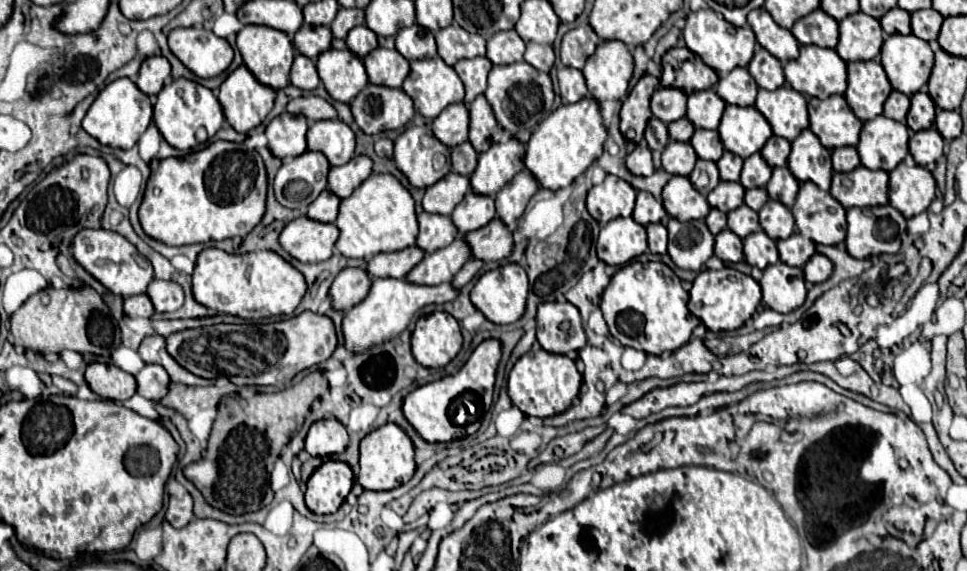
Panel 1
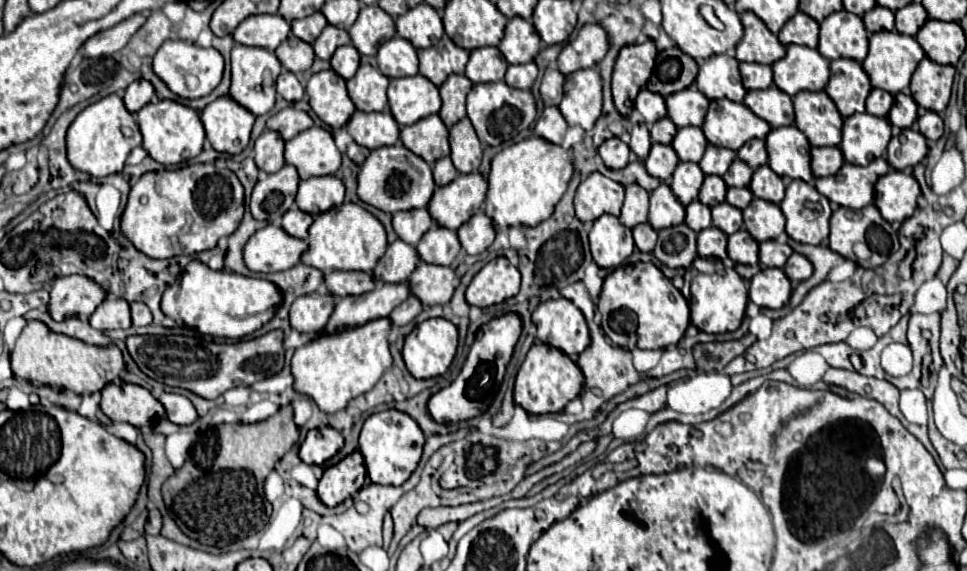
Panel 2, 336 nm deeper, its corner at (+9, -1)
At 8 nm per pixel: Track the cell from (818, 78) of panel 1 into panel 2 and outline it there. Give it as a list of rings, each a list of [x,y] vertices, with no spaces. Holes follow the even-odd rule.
[[[791,44],[785,58],[773,64],[773,82],[789,96],[801,90],[819,92],[829,82],[829,60],[819,50]]]

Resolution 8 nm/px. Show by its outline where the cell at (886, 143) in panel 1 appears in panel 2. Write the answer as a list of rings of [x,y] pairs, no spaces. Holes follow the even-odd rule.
[[[853,114],[843,122],[843,140],[839,144],[847,162],[857,166],[867,166],[871,160],[881,158],[891,140],[891,124],[885,118],[875,118],[871,114]]]

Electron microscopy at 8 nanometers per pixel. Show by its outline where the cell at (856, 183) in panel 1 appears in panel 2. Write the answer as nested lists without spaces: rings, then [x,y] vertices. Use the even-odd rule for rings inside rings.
[[[875,158],[867,166],[855,166],[845,162],[837,174],[817,178],[815,188],[831,202],[857,210],[873,202],[875,182],[887,172],[889,164],[883,158]]]

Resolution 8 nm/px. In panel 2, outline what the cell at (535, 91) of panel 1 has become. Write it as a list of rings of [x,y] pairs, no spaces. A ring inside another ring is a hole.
[[[487,82],[475,84],[467,96],[467,116],[479,136],[481,142],[489,146],[505,146],[511,144],[513,138],[527,130],[537,116],[537,100],[531,90],[519,90],[507,86],[507,82]]]

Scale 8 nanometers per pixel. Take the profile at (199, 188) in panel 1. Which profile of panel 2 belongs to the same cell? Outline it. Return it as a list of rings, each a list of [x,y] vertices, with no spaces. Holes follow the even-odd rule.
[[[215,162],[147,172],[129,192],[129,202],[121,216],[121,230],[149,258],[203,252],[215,248],[221,236],[237,230],[245,212],[243,198],[243,186],[235,172]]]

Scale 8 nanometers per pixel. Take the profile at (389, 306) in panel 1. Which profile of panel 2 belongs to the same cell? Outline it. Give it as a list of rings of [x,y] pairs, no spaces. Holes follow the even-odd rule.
[[[391,318],[369,320],[361,326],[343,328],[335,334],[321,334],[301,348],[295,350],[291,360],[291,370],[295,376],[295,390],[307,394],[323,412],[337,412],[347,406],[347,402],[359,394],[365,394],[375,386],[383,372],[391,366],[393,358],[389,352],[389,332]]]

